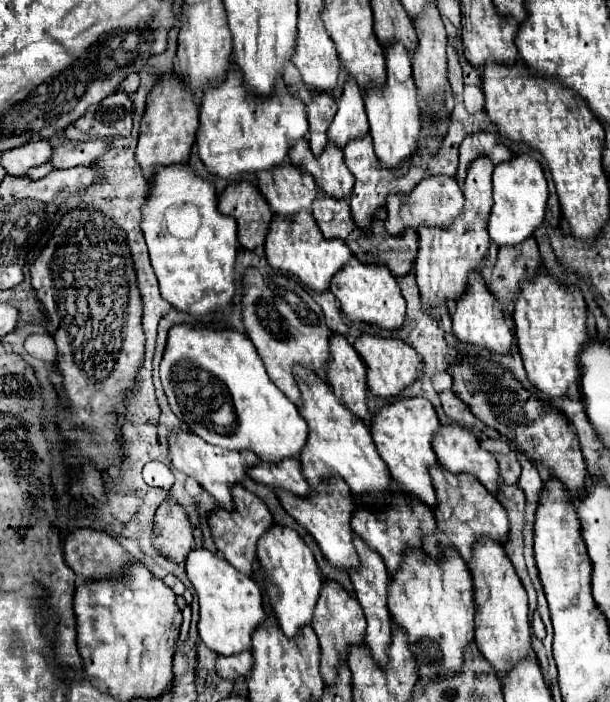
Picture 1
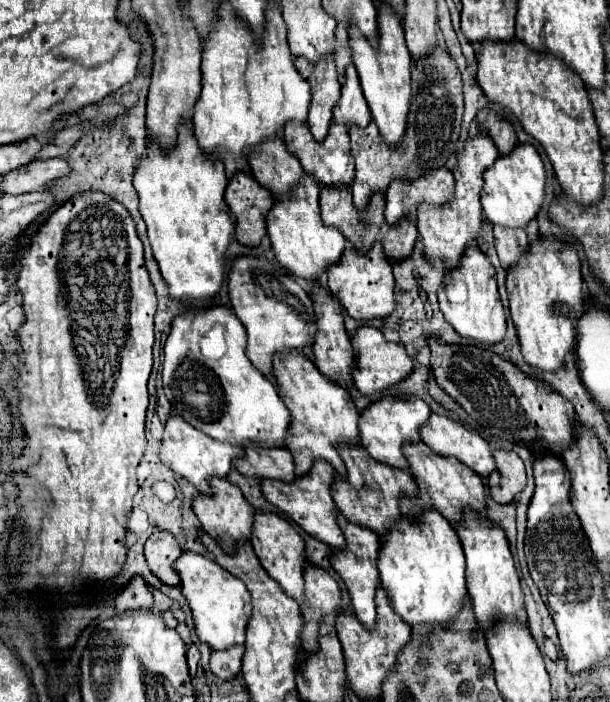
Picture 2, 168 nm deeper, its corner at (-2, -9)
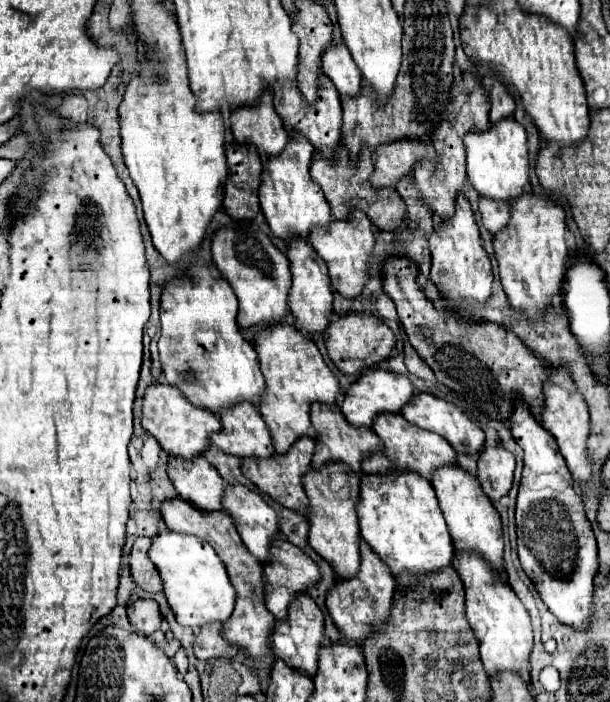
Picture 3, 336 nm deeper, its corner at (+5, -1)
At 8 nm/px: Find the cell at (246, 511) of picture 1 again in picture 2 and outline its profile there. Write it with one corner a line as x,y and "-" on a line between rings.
213,478
211,486
215,490
213,496
195,494
193,498
193,512
203,530
215,540
219,532
227,532
235,540
251,540
255,508
243,498
235,484

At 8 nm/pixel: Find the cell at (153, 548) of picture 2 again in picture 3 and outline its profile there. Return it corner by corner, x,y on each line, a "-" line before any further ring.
140,536
136,538
130,554
130,574
134,578
134,584
144,588
146,592
160,592
162,580
158,576
158,570
148,560
148,548
152,546
152,538

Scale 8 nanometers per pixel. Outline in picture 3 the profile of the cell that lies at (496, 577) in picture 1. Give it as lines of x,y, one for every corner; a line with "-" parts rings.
458,466
458,468
438,468
438,472
434,472
434,480
430,480
430,482
436,490
436,496
438,496
442,512
444,512
454,546
458,550
482,552
482,556
488,558
488,562
500,572
502,550
504,550
500,514
492,506
490,498
482,492
478,478

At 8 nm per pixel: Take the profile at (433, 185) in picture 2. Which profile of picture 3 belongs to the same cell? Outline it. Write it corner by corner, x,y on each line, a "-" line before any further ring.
398,140
398,144
384,144
374,150
374,172
370,182
374,188
394,188
402,176
406,176
416,162
426,158
436,158
436,152
430,144
422,144
422,140

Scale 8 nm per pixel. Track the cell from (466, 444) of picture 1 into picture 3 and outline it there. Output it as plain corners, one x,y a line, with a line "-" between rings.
418,392
418,394
414,396
414,400
410,400
410,404
406,404
406,408
402,408
400,414
402,414
410,424
444,436
444,438
450,442
450,446
452,446
458,454
478,454
478,452
482,452
482,448
484,448
484,432
482,432
482,428
478,428
456,404
446,402
446,400
442,400
442,398
436,398
434,394

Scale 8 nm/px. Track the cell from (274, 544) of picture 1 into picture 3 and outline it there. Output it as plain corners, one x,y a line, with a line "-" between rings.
226,484
222,506
234,520
246,548
258,560
266,560
272,536
278,534
276,512
254,490
242,484

